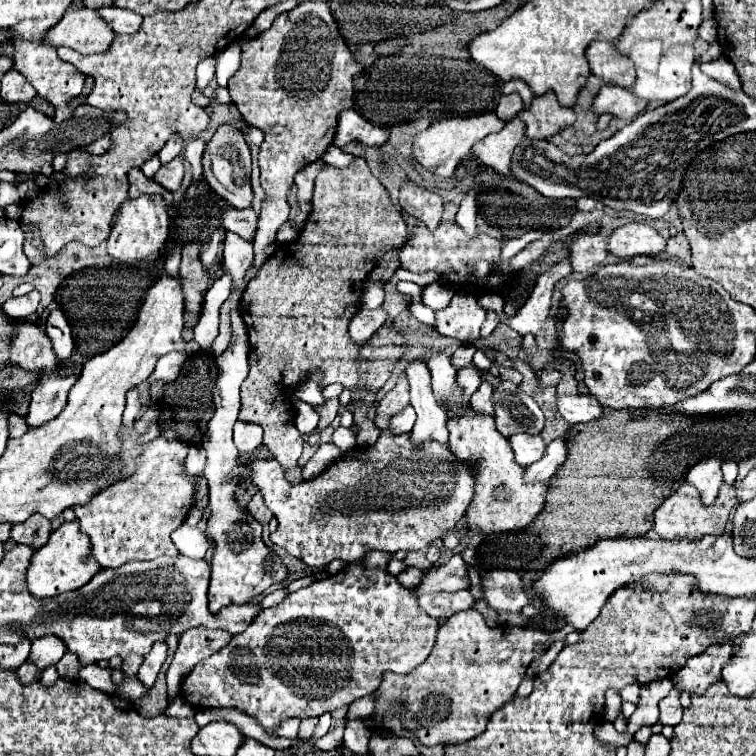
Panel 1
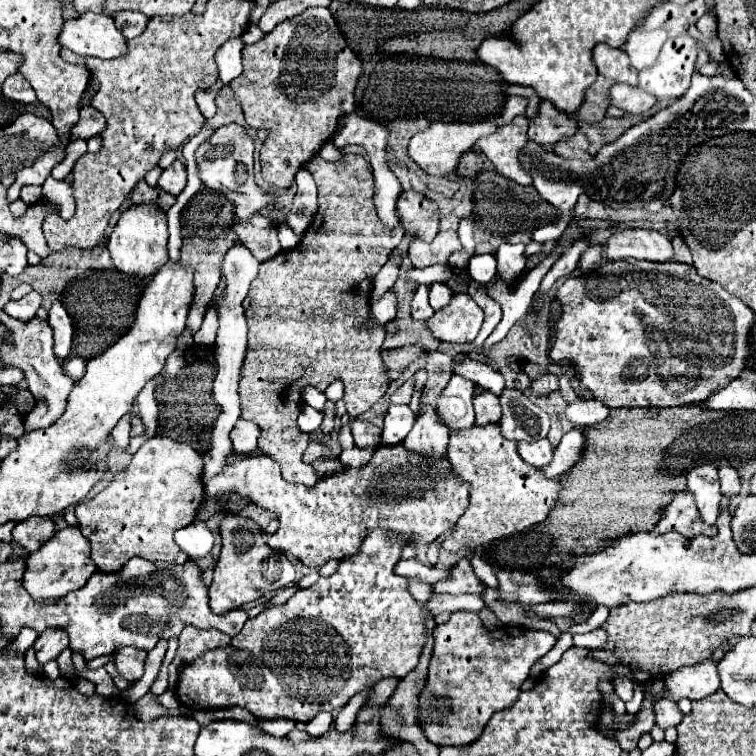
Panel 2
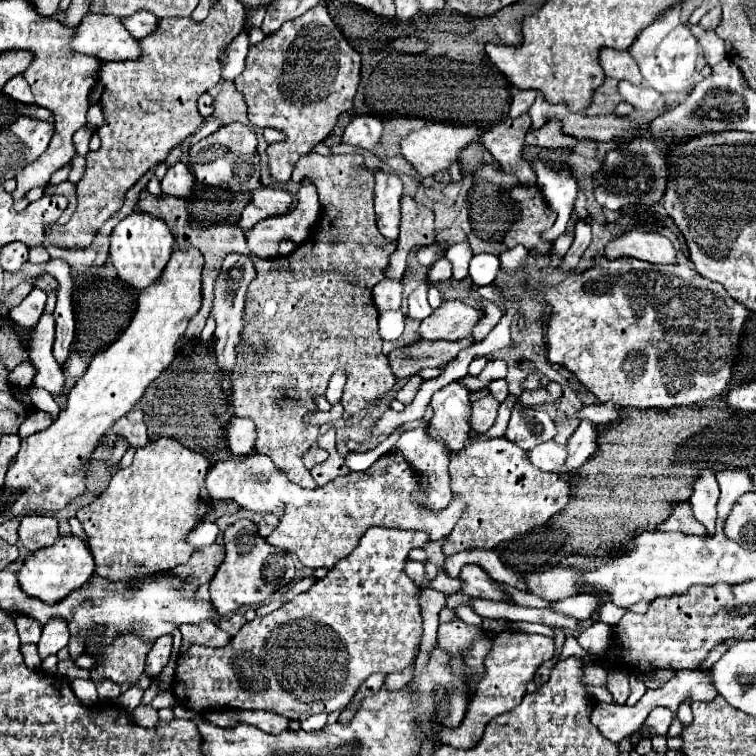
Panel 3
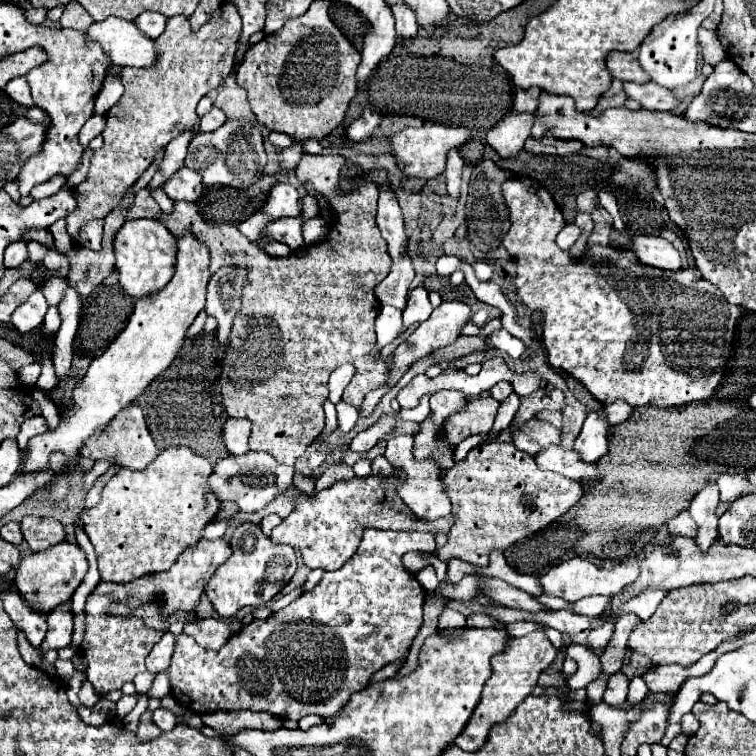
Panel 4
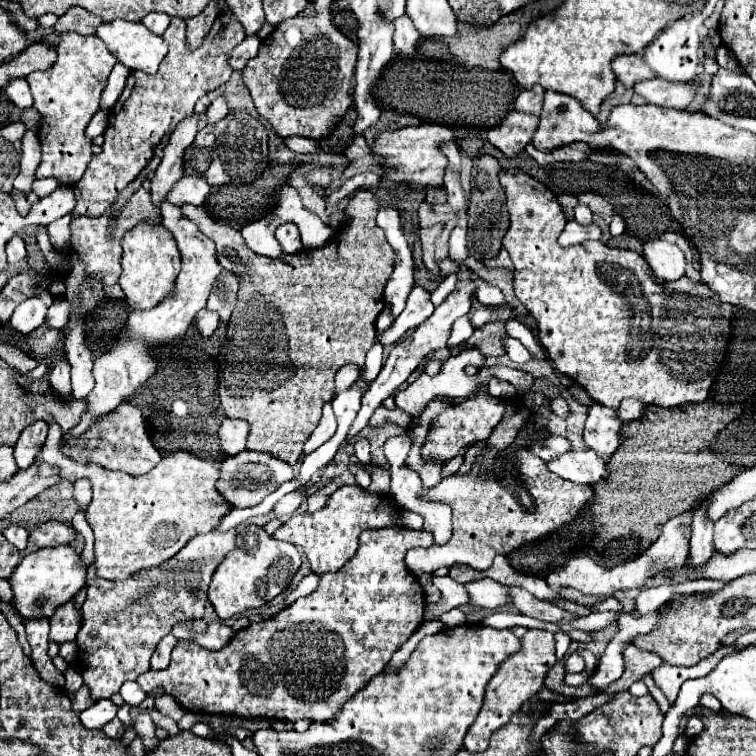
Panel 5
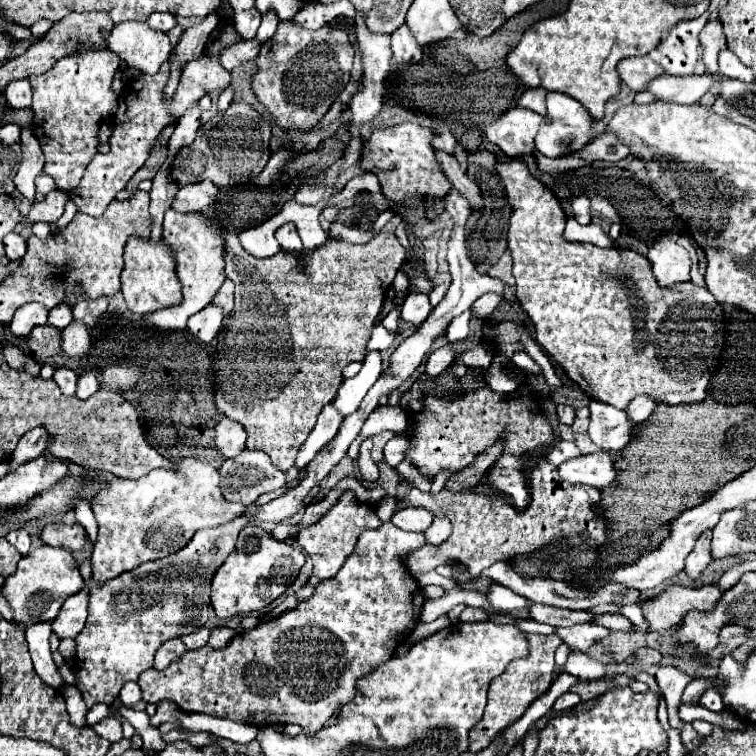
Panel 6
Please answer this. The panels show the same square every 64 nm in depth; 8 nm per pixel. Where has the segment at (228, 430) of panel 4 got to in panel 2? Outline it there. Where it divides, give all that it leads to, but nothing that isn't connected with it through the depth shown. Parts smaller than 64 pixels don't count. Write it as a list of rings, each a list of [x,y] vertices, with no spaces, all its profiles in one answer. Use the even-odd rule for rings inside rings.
[[[238,418],[234,430],[230,432],[230,438],[234,444],[234,452],[250,454],[256,450],[256,444],[260,438],[260,428],[256,428],[256,424],[252,424],[250,420]]]

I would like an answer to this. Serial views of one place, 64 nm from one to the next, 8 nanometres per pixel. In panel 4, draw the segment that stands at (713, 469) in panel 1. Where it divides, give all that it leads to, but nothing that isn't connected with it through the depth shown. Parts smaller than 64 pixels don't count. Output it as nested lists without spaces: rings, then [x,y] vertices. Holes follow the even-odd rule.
[[[708,482],[690,502],[688,512],[692,514],[696,526],[698,526],[698,536],[694,538],[702,550],[708,550],[708,546],[714,542],[718,536],[716,524],[716,506],[718,506],[718,486],[716,482]]]

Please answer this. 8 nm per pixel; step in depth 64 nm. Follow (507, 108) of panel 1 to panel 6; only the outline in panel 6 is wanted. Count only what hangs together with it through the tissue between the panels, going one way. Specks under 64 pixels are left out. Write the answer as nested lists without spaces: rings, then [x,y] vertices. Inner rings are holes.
[[[528,88],[520,100],[518,100],[520,108],[528,108],[534,110],[538,114],[546,114],[546,90],[544,88]]]

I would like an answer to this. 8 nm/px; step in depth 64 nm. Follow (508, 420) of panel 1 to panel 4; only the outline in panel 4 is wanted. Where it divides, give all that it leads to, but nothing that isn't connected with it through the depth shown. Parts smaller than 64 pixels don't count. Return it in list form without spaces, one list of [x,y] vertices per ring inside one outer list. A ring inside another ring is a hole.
[[[534,416],[528,422],[512,426],[512,444],[528,454],[536,454],[546,444],[560,444],[560,430],[550,422]]]

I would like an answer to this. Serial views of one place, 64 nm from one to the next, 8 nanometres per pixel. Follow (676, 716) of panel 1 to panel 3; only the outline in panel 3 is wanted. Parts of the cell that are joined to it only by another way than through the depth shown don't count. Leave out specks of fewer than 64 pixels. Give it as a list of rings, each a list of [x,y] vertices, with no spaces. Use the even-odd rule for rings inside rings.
[[[656,706],[656,708],[648,714],[648,718],[646,718],[646,724],[648,724],[648,728],[650,728],[648,736],[652,736],[652,734],[666,734],[668,728],[670,728],[670,724],[672,724],[672,720],[674,720],[674,714],[672,714],[670,708]]]

